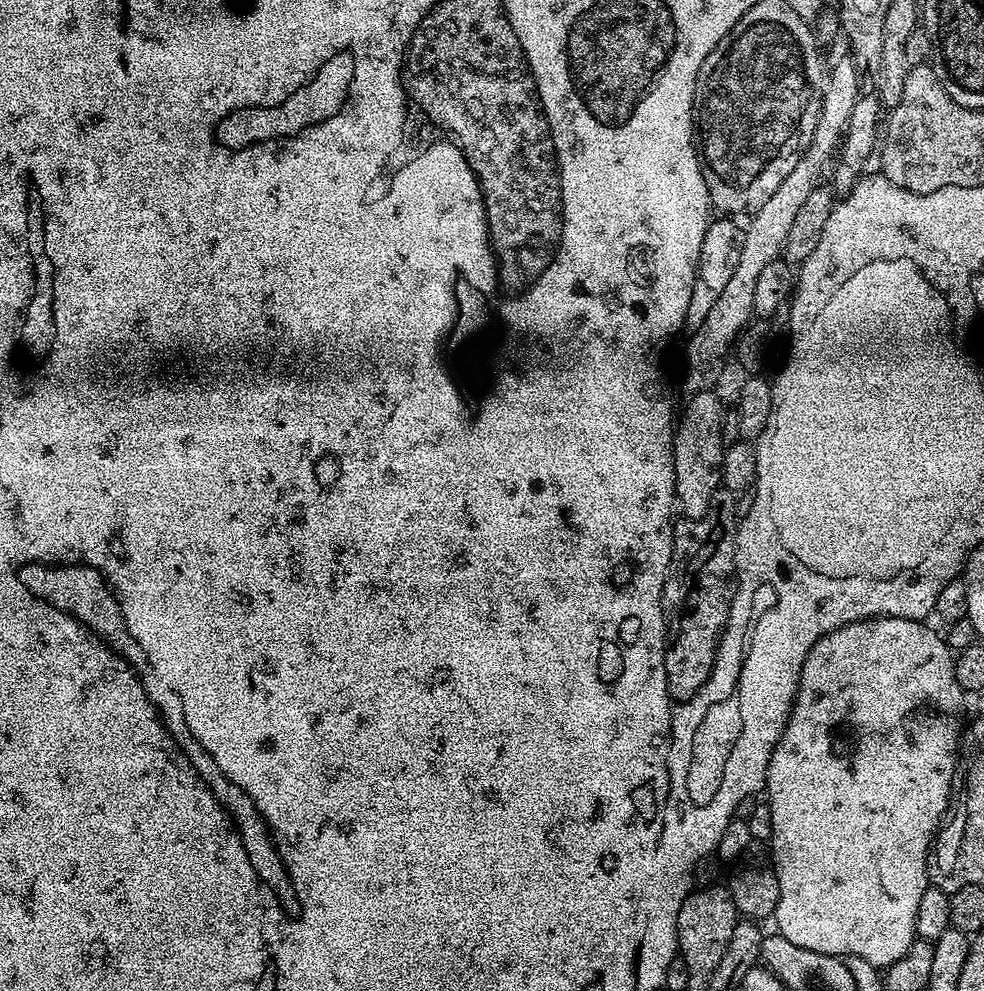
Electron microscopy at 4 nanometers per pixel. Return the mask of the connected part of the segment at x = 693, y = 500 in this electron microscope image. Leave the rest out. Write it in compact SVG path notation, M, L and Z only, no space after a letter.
M715 391L698 392L687 397L684 413L679 413L672 442L672 465L676 479L676 499L684 507L683 515L689 520L702 518L712 507L714 494L721 491L722 462L725 446L722 440L725 405L720 405Z

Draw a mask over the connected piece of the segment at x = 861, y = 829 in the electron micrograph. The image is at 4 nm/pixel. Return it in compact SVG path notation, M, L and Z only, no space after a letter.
M874 616L871 620L843 624L830 635L821 636L804 659L796 702L770 758L766 781L766 802L772 815L770 859L780 887L774 917L774 923L780 927L777 928L779 935L794 942L794 946L814 950L823 956L857 956L873 964L877 970L883 970L898 962L898 958L902 958L902 954L910 950L912 941L917 939L914 914L918 910L918 901L922 899L922 894L930 887L930 849L949 811L950 801L954 796L954 781L958 776L958 749L962 739L960 707L966 700L966 694L954 678L956 662L953 649L948 647L947 639L941 633L939 636L926 625L927 623L919 620L907 620L897 616Z

